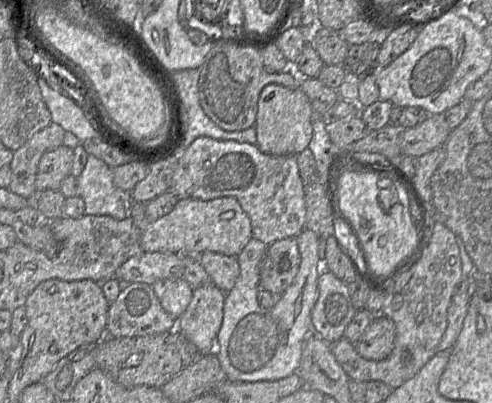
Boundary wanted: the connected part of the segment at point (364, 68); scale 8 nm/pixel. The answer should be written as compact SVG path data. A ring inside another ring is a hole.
M365 42L349 45L348 52L343 63L346 72L357 75L361 80L370 75L376 75L378 70L378 54L381 44Z

